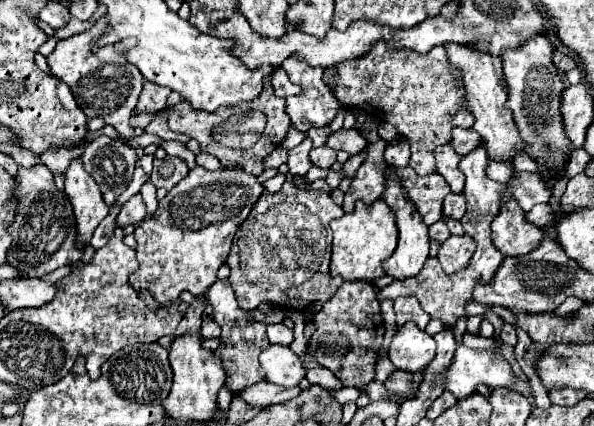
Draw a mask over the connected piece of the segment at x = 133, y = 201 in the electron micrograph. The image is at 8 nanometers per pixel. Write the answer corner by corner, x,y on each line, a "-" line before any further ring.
138,193
138,195
132,195
132,197
124,203
124,207
122,207
116,223
118,223
120,227
130,225
130,223
132,223
132,225
138,225
138,223
144,221
144,217
146,217
146,205
144,205
144,201
142,201
142,195

